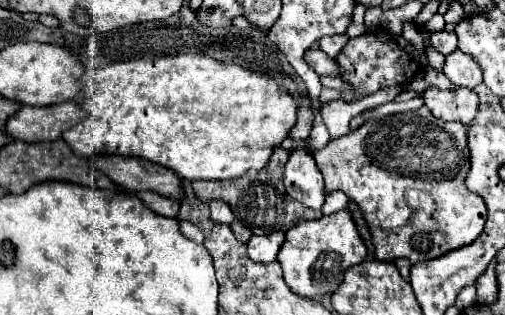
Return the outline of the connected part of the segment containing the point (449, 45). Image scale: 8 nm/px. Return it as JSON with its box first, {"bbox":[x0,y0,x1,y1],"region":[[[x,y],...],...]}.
{"bbox":[430,31,456,55],"region":[[[436,31],[430,37],[432,47],[438,49],[442,55],[448,55],[456,49],[456,33],[448,33],[448,31]]]}

